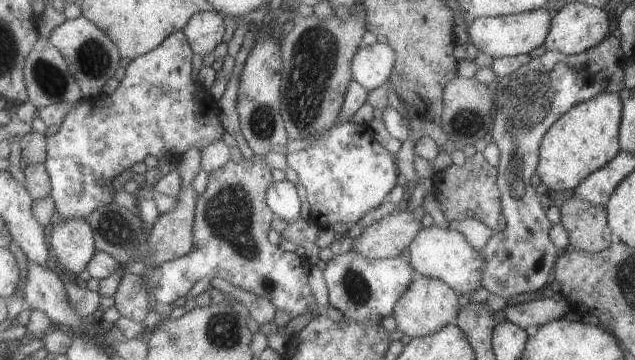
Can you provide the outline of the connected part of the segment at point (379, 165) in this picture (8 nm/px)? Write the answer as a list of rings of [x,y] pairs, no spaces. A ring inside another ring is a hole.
[[[337,122],[307,148],[288,153],[286,158],[307,191],[310,218],[320,227],[332,227],[337,221],[353,227],[366,211],[382,203],[399,177],[392,155],[374,141],[368,124]]]

